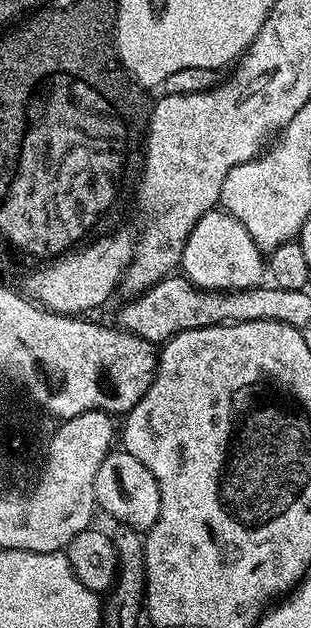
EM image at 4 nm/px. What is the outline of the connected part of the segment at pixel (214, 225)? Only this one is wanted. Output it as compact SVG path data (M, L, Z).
M225 210L205 212L200 222L196 222L184 246L180 268L186 279L209 292L238 292L241 288L259 287L268 272L263 249L256 246L244 225Z

